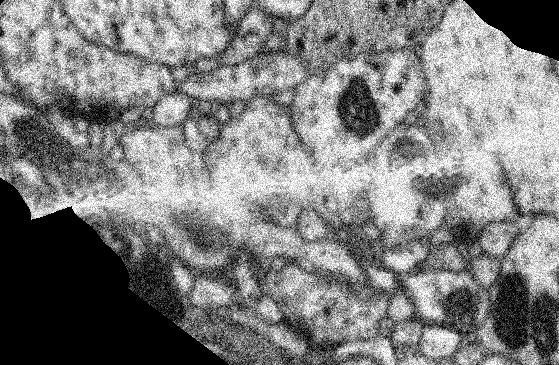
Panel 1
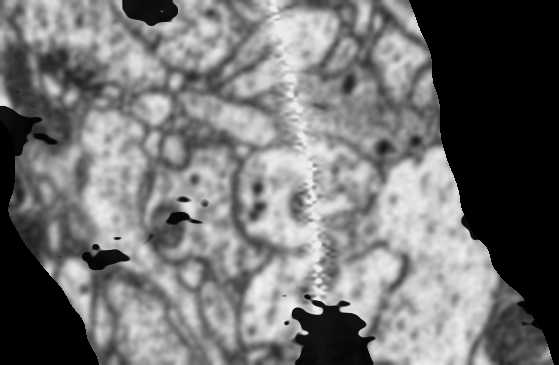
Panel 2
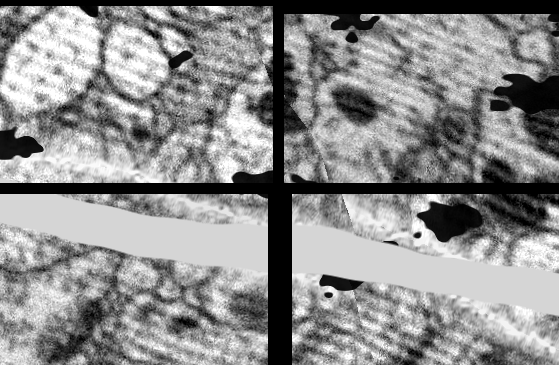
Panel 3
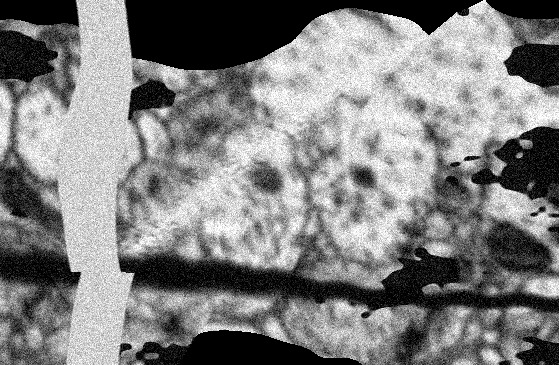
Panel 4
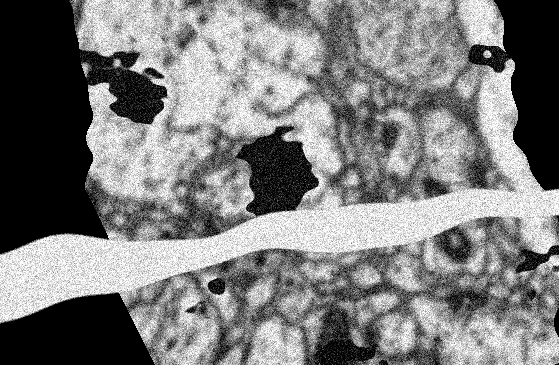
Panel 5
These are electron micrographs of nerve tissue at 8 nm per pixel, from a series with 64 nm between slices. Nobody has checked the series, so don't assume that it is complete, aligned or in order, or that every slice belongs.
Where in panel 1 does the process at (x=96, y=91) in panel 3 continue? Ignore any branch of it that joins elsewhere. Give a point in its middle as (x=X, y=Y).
(x=254, y=30)

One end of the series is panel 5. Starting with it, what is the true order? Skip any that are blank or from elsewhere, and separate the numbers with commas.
5, 4, 3, 2, 1

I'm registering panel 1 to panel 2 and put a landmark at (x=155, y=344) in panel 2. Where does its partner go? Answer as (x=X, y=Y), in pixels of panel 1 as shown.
(x=318, y=305)

